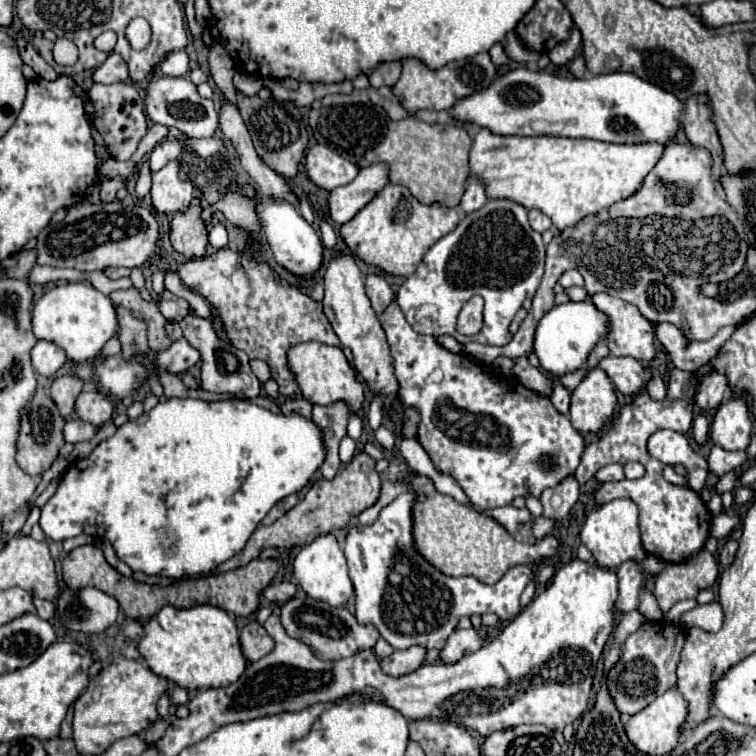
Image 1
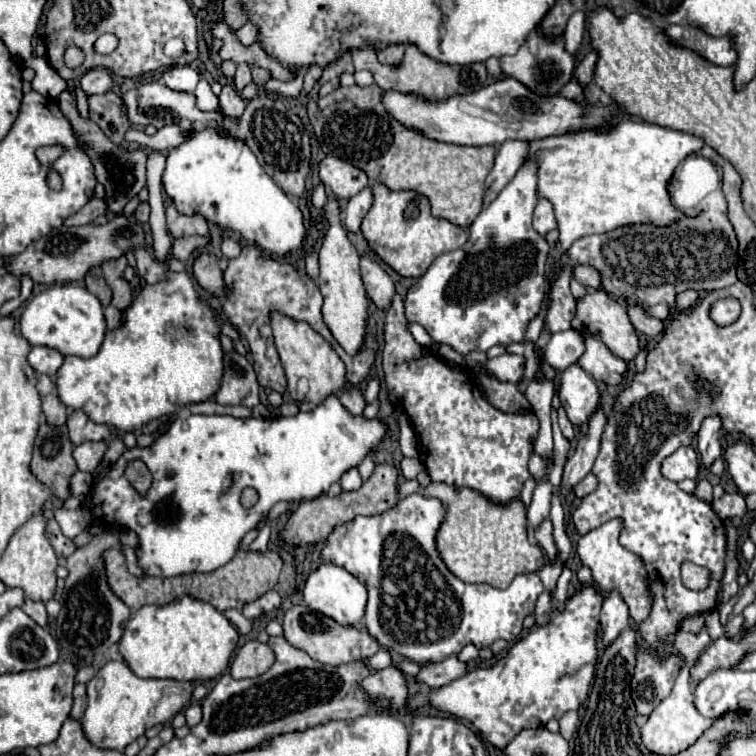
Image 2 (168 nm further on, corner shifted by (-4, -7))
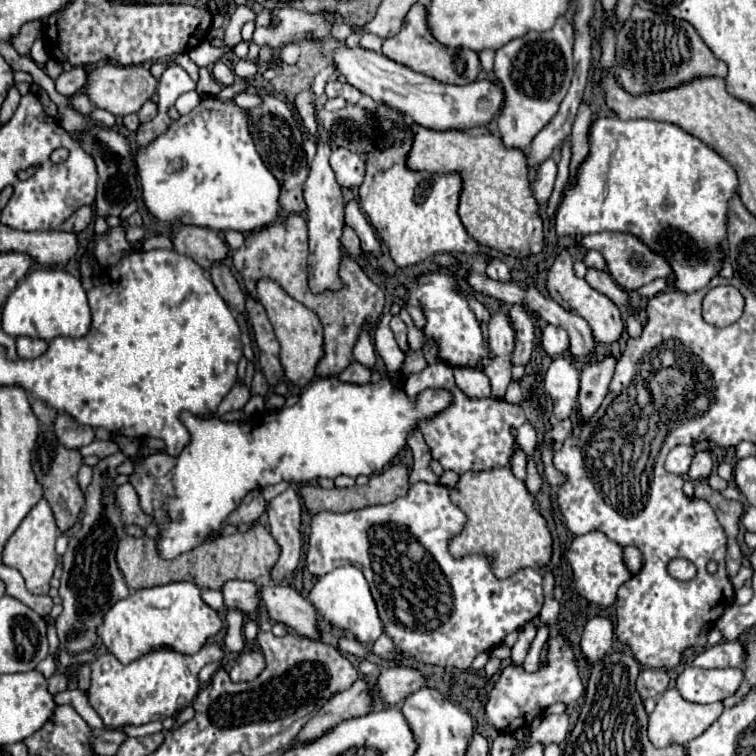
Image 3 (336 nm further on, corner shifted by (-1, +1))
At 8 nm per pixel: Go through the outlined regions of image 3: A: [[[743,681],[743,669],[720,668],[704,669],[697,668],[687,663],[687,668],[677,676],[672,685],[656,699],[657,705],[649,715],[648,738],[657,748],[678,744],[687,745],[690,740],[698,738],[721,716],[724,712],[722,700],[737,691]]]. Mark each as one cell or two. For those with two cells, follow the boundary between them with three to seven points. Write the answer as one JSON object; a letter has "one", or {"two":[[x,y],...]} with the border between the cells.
{"A":{"two":[[672,684],[678,693],[688,701],[703,704],[721,701]]}}

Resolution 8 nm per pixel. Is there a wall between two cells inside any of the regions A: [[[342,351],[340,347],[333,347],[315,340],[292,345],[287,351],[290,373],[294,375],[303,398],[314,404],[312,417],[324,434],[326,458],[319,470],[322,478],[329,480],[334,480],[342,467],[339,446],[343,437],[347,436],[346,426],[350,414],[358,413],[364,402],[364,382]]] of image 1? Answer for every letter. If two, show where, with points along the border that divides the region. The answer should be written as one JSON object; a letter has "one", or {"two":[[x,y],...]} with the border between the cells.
{"A":{"two":[[314,404],[328,404],[331,401],[343,400],[352,411]]}}

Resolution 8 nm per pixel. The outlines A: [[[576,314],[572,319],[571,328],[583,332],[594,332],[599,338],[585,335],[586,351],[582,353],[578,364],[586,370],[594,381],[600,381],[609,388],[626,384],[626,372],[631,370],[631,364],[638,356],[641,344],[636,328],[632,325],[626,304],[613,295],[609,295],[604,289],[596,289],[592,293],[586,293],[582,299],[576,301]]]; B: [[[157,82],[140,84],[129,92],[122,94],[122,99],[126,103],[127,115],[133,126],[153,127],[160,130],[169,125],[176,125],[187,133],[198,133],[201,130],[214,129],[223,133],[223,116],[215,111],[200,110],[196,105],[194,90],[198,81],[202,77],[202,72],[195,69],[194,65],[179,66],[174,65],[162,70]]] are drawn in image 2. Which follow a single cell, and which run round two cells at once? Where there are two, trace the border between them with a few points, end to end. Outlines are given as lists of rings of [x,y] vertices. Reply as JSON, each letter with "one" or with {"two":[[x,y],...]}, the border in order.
{"A":{"two":[[599,338],[615,355],[630,364]]},"B":{"two":[[158,79],[172,89],[192,93]]}}

